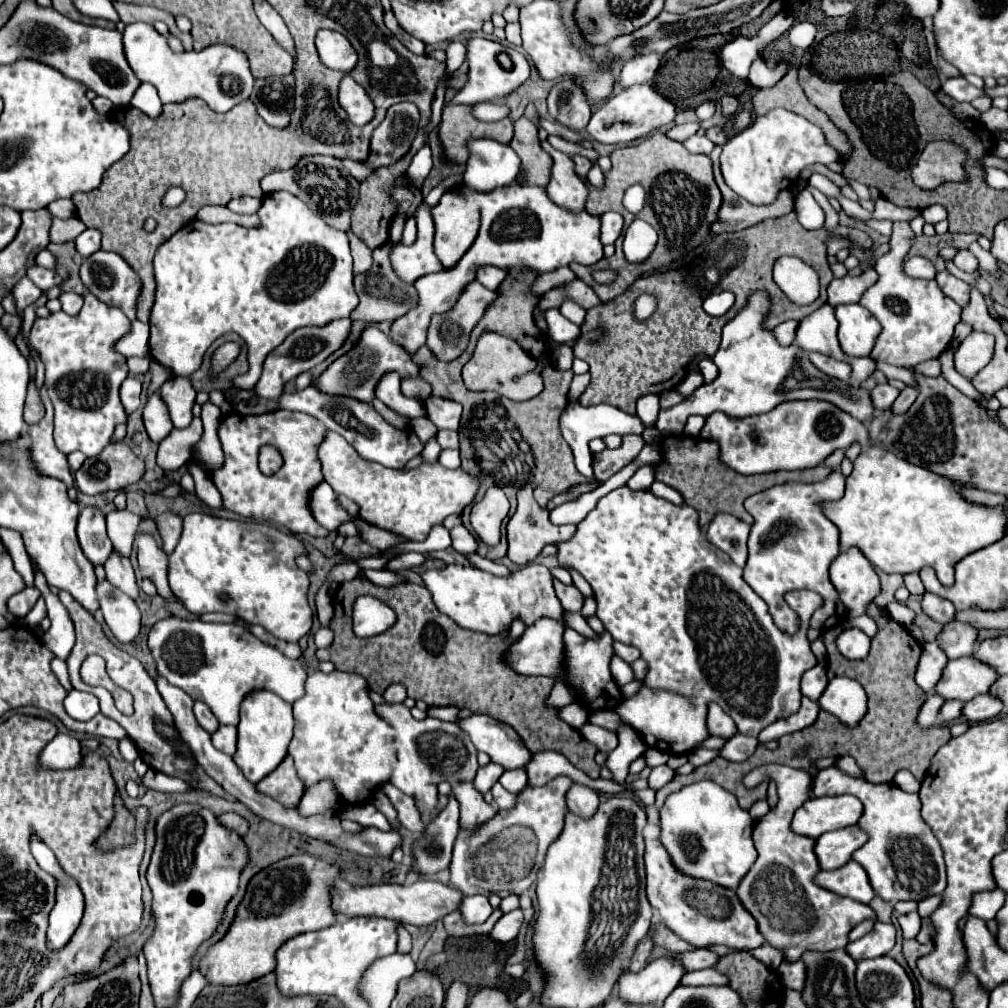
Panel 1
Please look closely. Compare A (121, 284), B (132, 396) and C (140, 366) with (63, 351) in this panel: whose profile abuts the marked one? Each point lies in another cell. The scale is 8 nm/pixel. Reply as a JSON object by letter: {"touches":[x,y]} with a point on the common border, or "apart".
{"A":{"touches":[109,305]},"B":{"touches":[120,398]},"C":{"touches":[127,366]}}

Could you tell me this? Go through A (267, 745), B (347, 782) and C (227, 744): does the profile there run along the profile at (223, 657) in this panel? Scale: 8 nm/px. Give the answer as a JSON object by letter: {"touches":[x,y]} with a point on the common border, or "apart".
{"A":{"touches":[258,690]},"B":{"touches":[304,689]},"C":{"touches":[228,725]}}

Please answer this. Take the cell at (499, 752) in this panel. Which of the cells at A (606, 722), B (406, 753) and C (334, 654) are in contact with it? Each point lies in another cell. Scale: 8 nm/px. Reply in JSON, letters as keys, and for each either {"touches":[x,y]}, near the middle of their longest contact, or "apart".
{"A":"apart","B":{"touches":[468,737]},"C":{"touches":[508,725]}}

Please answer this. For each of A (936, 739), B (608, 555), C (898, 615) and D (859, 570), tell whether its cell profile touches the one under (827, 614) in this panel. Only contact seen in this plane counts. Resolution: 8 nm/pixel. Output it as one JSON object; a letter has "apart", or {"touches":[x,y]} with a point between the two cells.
{"A":{"touches":[831,628]},"B":{"touches":[786,603]},"C":"apart","D":{"touches":[834,585]}}

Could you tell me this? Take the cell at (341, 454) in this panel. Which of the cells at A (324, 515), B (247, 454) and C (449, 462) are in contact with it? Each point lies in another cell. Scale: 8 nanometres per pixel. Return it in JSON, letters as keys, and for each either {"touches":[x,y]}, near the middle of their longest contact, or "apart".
{"A":{"touches":[330,487]},"B":{"touches":[318,458]},"C":{"touches":[447,467]}}

